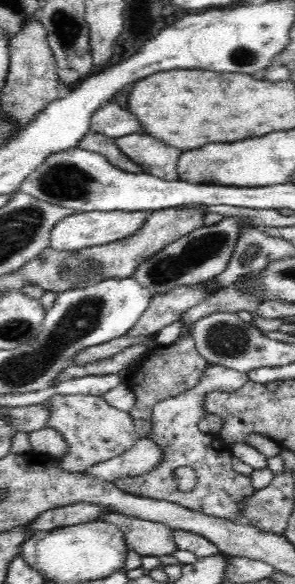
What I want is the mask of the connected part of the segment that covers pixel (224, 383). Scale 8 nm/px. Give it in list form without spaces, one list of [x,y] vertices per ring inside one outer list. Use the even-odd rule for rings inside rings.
[[[209,365],[205,375],[193,389],[185,391],[178,397],[160,401],[154,408],[153,417],[149,422],[152,428],[148,437],[161,448],[162,462],[145,475],[118,478],[113,482],[114,485],[131,495],[163,499],[205,515],[229,519],[232,522],[246,522],[246,519],[241,519],[241,507],[243,507],[241,499],[256,493],[251,479],[234,470],[229,444],[225,444],[217,434],[201,432],[198,424],[207,415],[203,406],[207,393],[237,391],[248,381],[248,373],[221,365]],[[179,467],[192,467],[196,470],[197,483],[189,493],[183,493],[175,483],[173,471]]]

